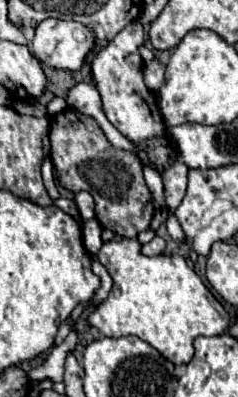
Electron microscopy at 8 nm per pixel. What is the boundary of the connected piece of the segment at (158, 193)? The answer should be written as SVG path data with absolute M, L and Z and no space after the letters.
M144 165L144 179L146 179L146 185L148 185L150 191L152 191L156 209L158 209L158 211L164 209L164 207L166 207L166 199L164 199L164 185L162 185L162 177L160 177L160 173L158 173L156 169Z

